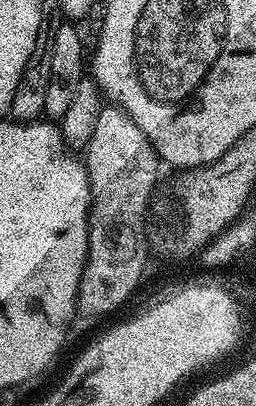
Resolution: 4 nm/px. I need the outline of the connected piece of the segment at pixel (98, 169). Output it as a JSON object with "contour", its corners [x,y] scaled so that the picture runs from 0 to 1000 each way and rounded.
{"contour":[[[410,256],[320,397],[344,421],[355,498],[344,505],[344,638],[313,682],[305,754],[344,773],[438,773],[551,702],[535,677],[559,633],[547,527],[594,456],[598,429],[633,424],[609,369],[508,286],[449,256]]]}

